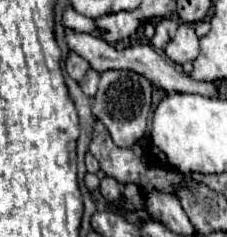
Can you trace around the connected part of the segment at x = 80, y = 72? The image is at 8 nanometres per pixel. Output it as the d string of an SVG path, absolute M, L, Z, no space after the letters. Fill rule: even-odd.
M74 52L68 56L68 60L66 60L66 72L70 74L70 78L74 78L76 82L82 82L88 70L90 70L90 64L82 56L76 56Z

